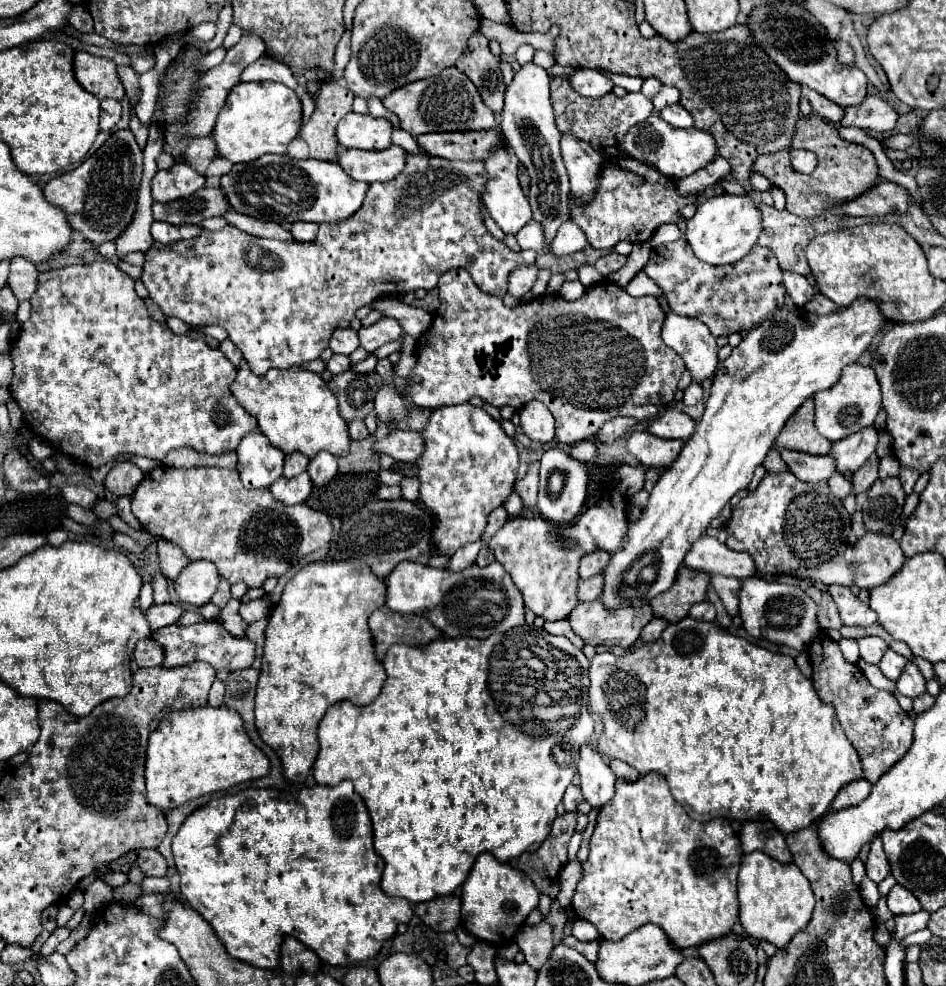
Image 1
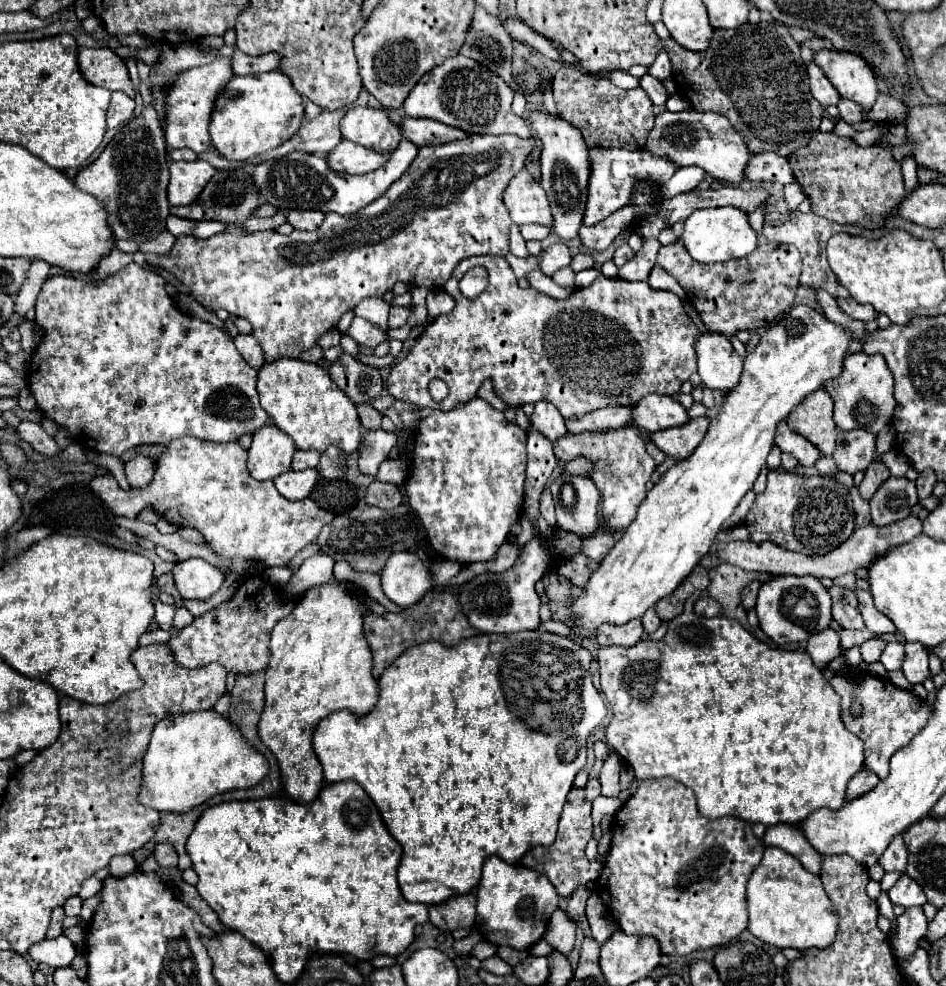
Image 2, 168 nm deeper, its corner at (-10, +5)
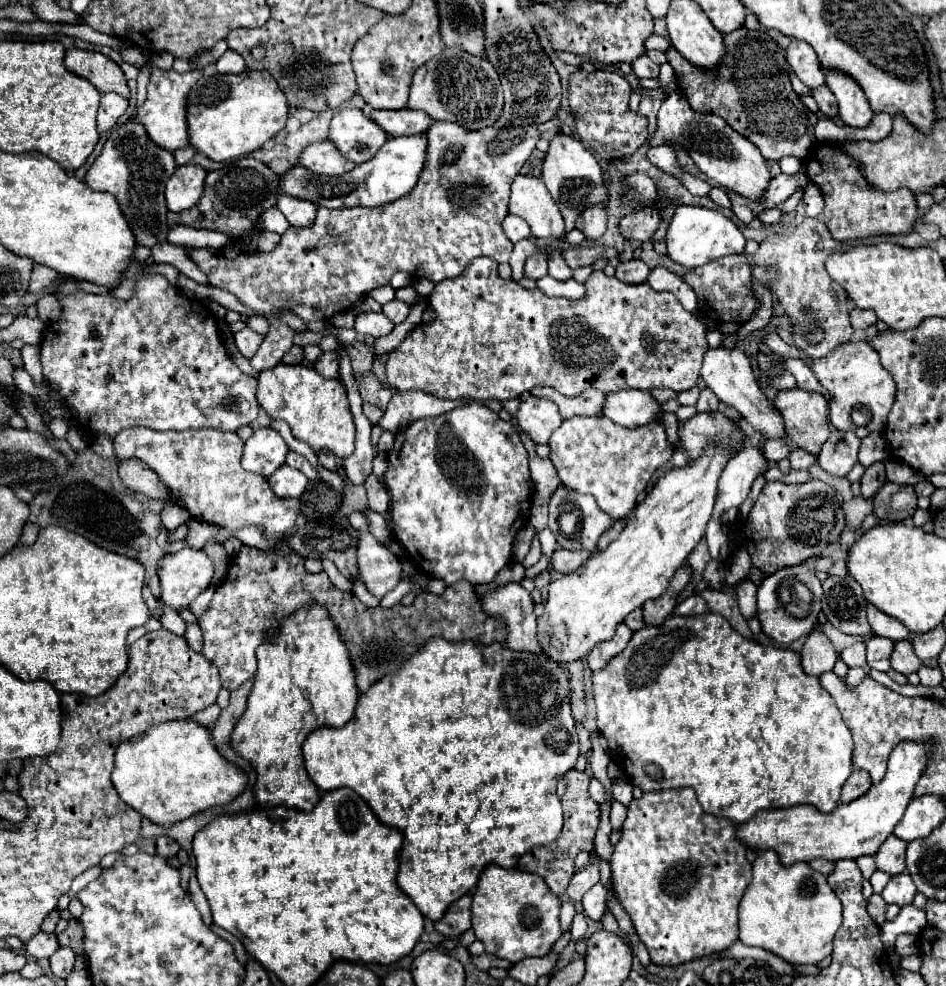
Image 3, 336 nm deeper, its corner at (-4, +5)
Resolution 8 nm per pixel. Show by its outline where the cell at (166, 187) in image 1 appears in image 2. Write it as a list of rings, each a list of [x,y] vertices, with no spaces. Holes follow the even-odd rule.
[[[174,161],[170,165],[170,185],[168,185],[168,199],[170,205],[190,205],[198,199],[210,177],[216,169],[202,161]]]

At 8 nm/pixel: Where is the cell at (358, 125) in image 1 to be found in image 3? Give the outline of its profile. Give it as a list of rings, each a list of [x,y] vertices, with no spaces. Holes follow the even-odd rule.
[[[344,107],[332,119],[330,141],[354,163],[364,163],[380,151],[380,145],[388,141],[388,133],[362,109]]]

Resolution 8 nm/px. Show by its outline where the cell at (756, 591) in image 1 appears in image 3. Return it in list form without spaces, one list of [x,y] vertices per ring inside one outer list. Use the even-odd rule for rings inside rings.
[[[808,563],[784,567],[776,573],[768,575],[760,587],[758,587],[758,619],[762,625],[762,631],[774,639],[780,645],[790,645],[792,641],[800,639],[802,635],[808,635],[820,613],[820,601],[822,601],[822,585],[814,573],[814,567],[810,569]]]

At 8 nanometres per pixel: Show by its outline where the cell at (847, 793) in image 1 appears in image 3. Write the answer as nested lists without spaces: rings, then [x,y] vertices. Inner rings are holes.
[[[852,771],[852,775],[848,777],[848,781],[842,787],[840,801],[850,803],[850,801],[858,799],[860,795],[864,795],[870,789],[870,785],[872,785],[872,781],[870,781],[870,775],[866,771]]]

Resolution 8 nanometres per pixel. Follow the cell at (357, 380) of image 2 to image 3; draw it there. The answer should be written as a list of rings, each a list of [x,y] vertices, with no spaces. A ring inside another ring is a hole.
[[[326,351],[314,363],[314,369],[328,379],[338,379],[340,375],[340,355],[336,351]]]

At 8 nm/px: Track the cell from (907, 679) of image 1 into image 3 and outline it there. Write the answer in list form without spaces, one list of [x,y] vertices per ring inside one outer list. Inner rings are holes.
[[[896,641],[894,651],[892,651],[892,669],[900,671],[902,675],[916,673],[922,667],[922,661],[914,655],[914,645],[912,641]]]

